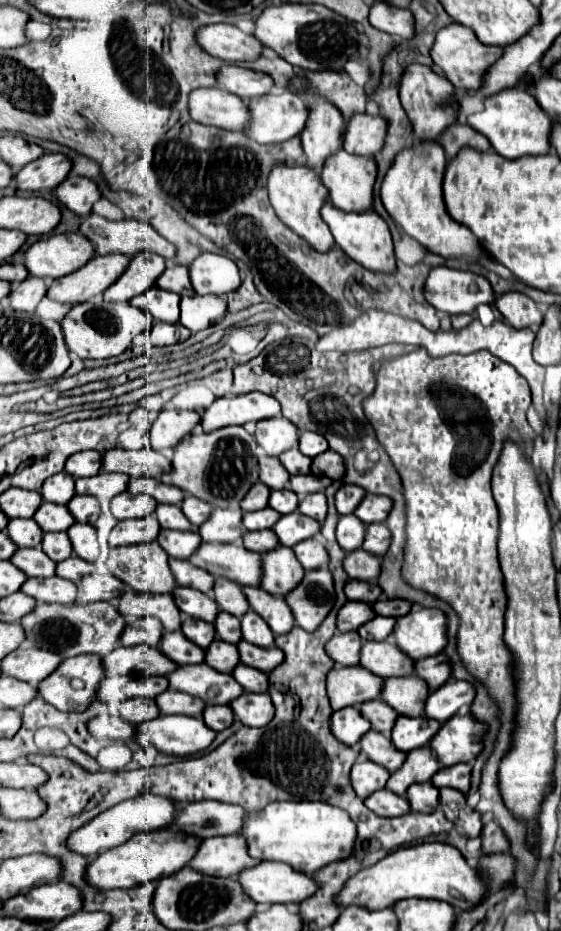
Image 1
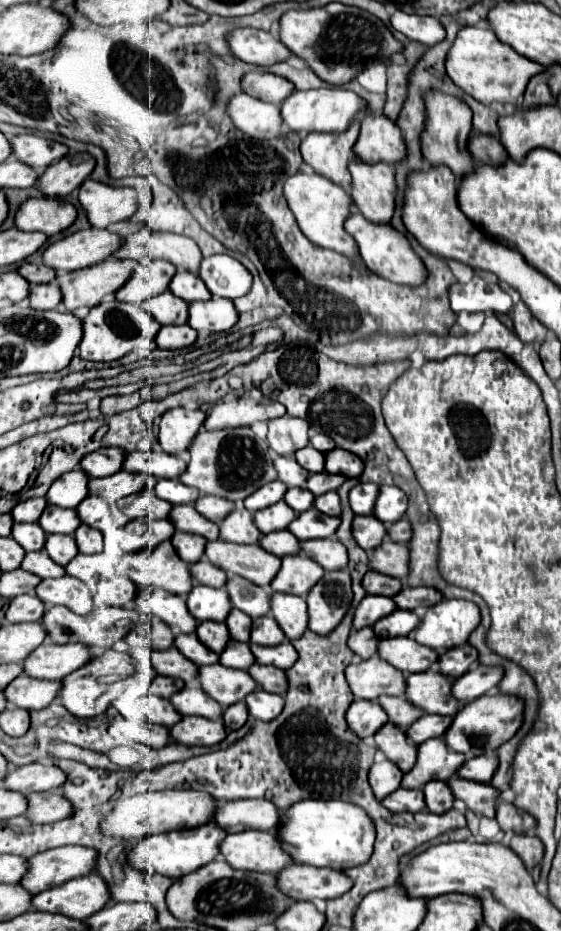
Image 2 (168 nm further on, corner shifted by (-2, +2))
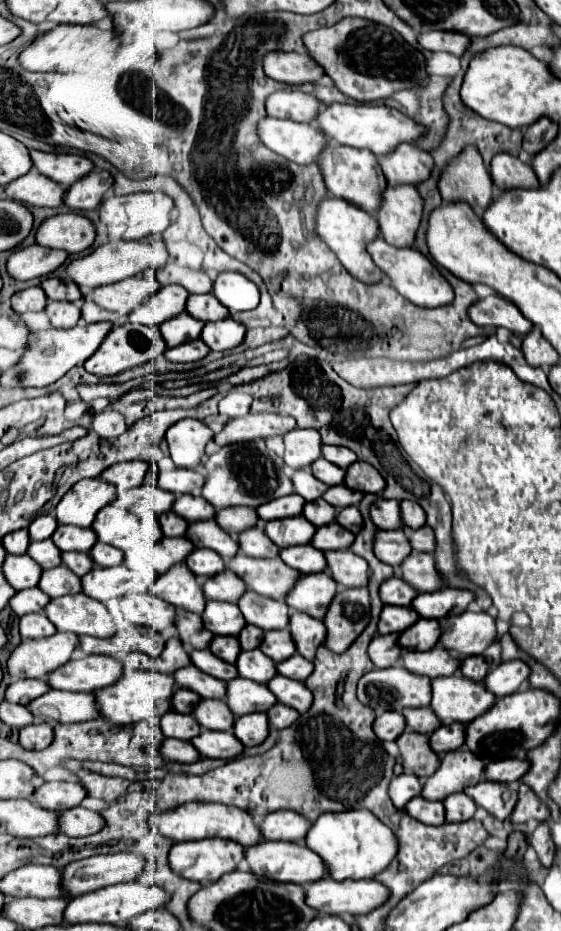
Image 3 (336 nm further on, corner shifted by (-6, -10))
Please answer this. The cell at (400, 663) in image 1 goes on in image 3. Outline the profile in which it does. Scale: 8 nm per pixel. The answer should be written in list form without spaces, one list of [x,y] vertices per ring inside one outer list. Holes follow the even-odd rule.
[[[438,644],[426,652],[412,652],[412,650],[402,652],[402,666],[414,674],[428,678],[450,676],[458,670],[458,664],[460,660],[454,658],[454,654],[450,652],[442,652]]]

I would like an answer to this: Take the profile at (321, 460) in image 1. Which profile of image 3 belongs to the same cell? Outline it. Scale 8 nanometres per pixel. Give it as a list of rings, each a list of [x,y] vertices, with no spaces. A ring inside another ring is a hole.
[[[354,462],[346,468],[344,486],[348,486],[350,490],[358,490],[358,492],[378,494],[382,492],[386,482],[382,480],[382,476],[378,476],[378,470],[374,470],[370,464]]]

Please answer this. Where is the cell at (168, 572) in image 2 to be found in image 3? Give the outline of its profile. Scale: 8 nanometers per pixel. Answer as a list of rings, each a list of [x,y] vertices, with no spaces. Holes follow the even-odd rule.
[[[184,562],[174,564],[168,572],[160,574],[158,580],[148,588],[150,594],[170,602],[176,608],[184,608],[200,614],[206,606],[206,598],[202,594],[202,586],[196,576],[186,568]]]

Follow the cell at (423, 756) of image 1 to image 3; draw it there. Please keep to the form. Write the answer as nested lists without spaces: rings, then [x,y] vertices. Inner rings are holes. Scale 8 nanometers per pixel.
[[[464,746],[450,750],[440,758],[438,770],[428,776],[422,784],[422,798],[426,800],[444,800],[454,792],[462,792],[466,786],[482,782],[484,764],[472,752],[466,752]]]

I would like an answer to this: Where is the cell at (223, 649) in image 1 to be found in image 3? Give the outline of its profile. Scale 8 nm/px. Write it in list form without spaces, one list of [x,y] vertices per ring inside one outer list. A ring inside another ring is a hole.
[[[258,650],[240,652],[236,668],[238,668],[238,676],[260,682],[260,684],[266,684],[266,680],[276,676],[274,662],[268,656],[264,656],[262,652],[258,652]]]

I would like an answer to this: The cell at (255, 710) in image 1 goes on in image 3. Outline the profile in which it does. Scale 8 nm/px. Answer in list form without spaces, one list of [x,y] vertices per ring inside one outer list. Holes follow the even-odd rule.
[[[274,704],[268,712],[268,722],[270,722],[270,726],[274,726],[274,728],[288,728],[300,714],[298,712],[294,712],[294,708],[288,708],[288,706],[284,706],[284,704]]]

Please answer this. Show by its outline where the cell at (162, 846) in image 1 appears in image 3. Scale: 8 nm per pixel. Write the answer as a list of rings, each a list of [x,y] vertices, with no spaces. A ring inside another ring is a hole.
[[[204,838],[176,842],[168,854],[168,866],[174,874],[194,882],[214,882],[236,868],[244,858],[244,848],[234,840]]]

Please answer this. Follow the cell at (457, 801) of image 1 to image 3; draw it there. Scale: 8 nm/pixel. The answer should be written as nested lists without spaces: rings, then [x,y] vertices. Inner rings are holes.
[[[478,782],[476,786],[468,786],[464,794],[468,794],[480,808],[484,808],[496,820],[506,820],[516,804],[516,794],[506,796],[506,784],[494,782]]]

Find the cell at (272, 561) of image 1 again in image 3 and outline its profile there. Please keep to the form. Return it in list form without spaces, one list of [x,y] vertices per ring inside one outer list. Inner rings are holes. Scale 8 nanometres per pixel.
[[[328,572],[300,574],[294,588],[286,594],[286,604],[298,612],[310,614],[312,618],[322,620],[330,600],[334,598],[338,584],[330,580]]]

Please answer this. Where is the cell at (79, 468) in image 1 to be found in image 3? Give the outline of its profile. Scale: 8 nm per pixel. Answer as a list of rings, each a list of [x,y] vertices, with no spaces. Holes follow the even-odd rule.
[[[118,462],[110,468],[106,468],[100,478],[108,484],[114,484],[116,488],[120,490],[126,490],[126,488],[134,488],[134,486],[140,486],[144,482],[144,476],[146,472],[150,470],[150,464],[146,462]]]

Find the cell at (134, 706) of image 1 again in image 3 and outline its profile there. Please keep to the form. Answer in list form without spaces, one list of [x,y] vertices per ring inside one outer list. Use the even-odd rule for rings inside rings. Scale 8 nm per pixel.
[[[174,710],[166,712],[160,720],[162,732],[168,738],[180,738],[180,740],[190,740],[194,736],[198,736],[198,732],[202,732],[202,728],[198,726],[198,722],[194,720],[192,714],[178,714]]]

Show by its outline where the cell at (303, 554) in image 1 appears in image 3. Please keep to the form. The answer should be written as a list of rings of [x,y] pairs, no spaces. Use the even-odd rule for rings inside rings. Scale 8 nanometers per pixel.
[[[330,550],[330,552],[324,552],[324,558],[326,558],[326,570],[330,572],[330,576],[344,588],[358,588],[368,584],[370,568],[366,560],[354,556],[354,552]]]

